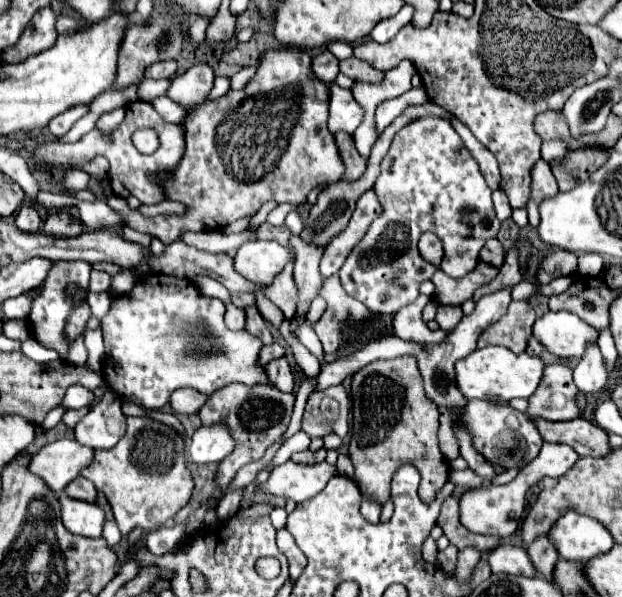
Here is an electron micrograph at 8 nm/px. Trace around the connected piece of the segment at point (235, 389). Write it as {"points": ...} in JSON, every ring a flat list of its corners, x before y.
{"points":[[234,383,234,385,228,385,228,387,216,391,206,401,206,405,200,409,202,425,216,425,216,423,224,421,228,425,228,431,232,433,232,437,236,441,236,449,224,461,220,461,220,465,216,469,216,483,224,491,224,497,220,499,220,505,218,505,220,521,230,519,240,509,240,501,244,497,244,489,228,491,236,471,242,465,260,459,264,455,264,451,286,431,286,427,290,423,292,407,294,407,294,395,292,393,282,393,272,385,246,387,246,385,240,385,240,383,236,385]]}

